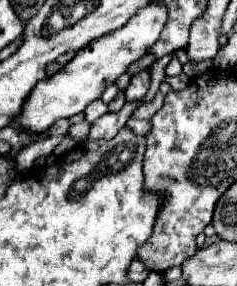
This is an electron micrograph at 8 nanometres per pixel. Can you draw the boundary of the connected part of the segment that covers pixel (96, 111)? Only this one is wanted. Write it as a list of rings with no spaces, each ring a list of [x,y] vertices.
[[[99,98],[93,101],[91,104],[89,104],[85,108],[84,113],[86,120],[89,121],[90,124],[92,124],[93,121],[97,120],[107,111],[108,106],[101,100],[101,98]]]

